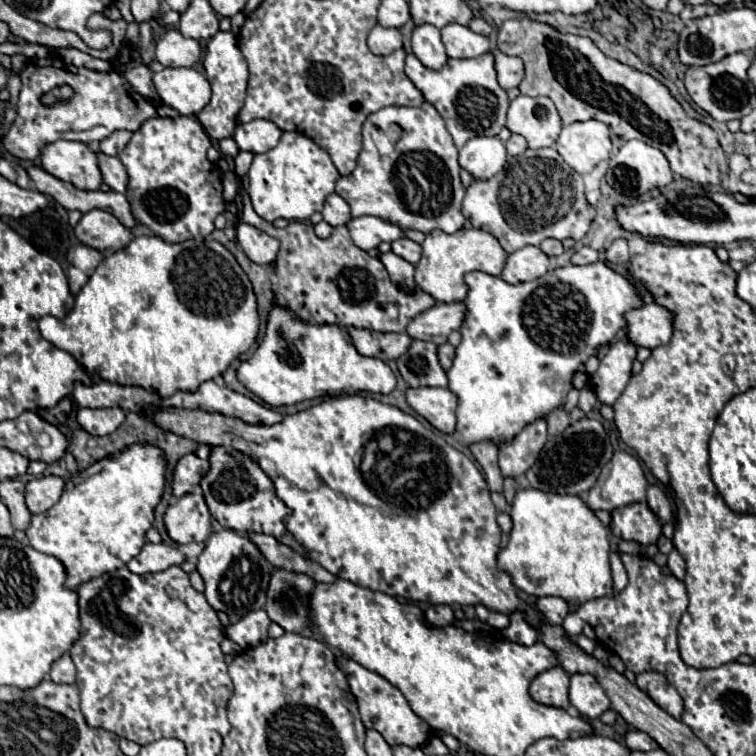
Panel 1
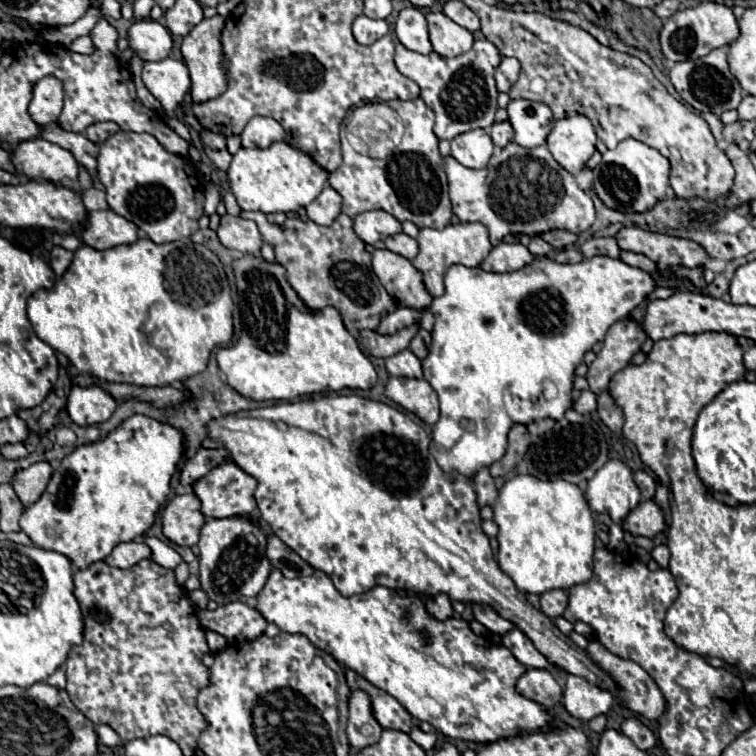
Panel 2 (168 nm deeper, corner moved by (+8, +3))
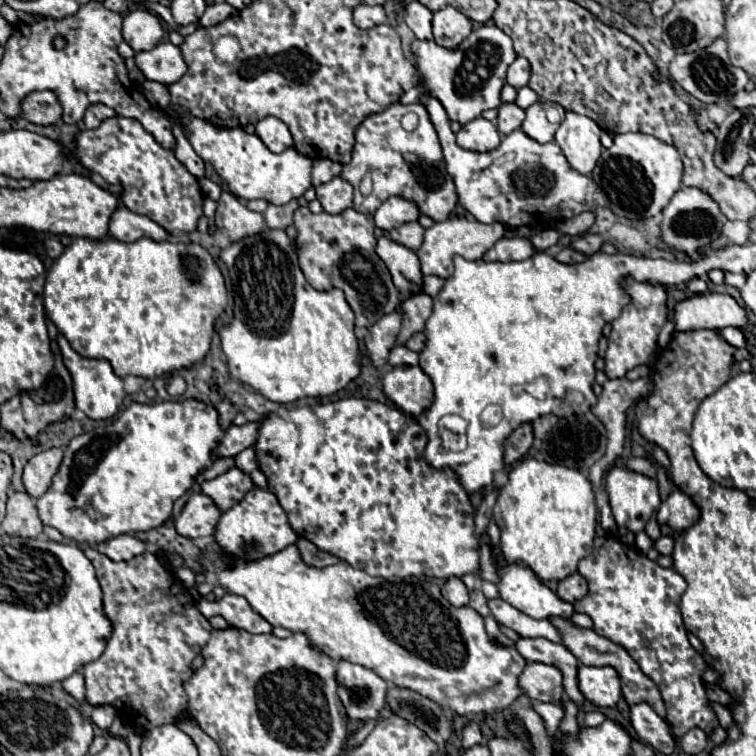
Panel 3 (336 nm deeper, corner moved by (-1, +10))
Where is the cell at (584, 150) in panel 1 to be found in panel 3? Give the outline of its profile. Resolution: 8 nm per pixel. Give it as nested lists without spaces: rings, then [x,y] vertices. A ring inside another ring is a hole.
[[[567,111],[565,121],[555,133],[555,143],[561,147],[569,165],[587,175],[593,171],[595,163],[601,157],[601,129],[599,125],[579,113]]]

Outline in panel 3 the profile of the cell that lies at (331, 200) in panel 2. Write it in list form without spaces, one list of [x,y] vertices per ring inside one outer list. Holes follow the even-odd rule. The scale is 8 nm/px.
[[[335,177],[333,181],[319,185],[315,191],[317,191],[317,201],[323,205],[327,213],[337,215],[353,207],[353,187],[341,177]]]

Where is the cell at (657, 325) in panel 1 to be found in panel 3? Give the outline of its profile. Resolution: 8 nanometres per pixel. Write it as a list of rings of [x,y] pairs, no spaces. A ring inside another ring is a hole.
[[[697,293],[675,305],[675,331],[747,327],[747,311],[723,293]]]

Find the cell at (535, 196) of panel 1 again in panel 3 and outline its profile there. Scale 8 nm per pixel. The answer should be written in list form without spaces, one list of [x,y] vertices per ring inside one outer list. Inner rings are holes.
[[[435,97],[423,99],[429,117],[439,133],[447,171],[455,181],[459,203],[481,223],[501,223],[503,227],[527,225],[525,215],[543,215],[549,219],[571,219],[583,211],[595,211],[593,193],[595,181],[569,167],[561,149],[551,143],[537,143],[521,129],[505,135],[501,145],[487,153],[461,149],[455,143],[455,133],[449,129],[449,117]]]

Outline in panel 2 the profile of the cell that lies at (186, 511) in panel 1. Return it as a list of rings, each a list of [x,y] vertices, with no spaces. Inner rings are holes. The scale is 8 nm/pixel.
[[[194,494],[176,496],[162,514],[164,536],[178,546],[194,546],[202,526],[204,516],[200,512],[200,500]]]

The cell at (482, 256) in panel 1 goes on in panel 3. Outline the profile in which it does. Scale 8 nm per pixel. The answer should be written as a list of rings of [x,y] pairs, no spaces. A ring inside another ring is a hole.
[[[449,217],[447,221],[435,223],[433,227],[425,229],[425,239],[421,249],[417,251],[419,261],[421,261],[421,271],[423,275],[437,275],[441,279],[453,275],[453,257],[461,255],[469,261],[481,259],[487,249],[491,249],[505,233],[505,227],[501,223],[479,223],[475,219],[459,219],[459,217]]]

